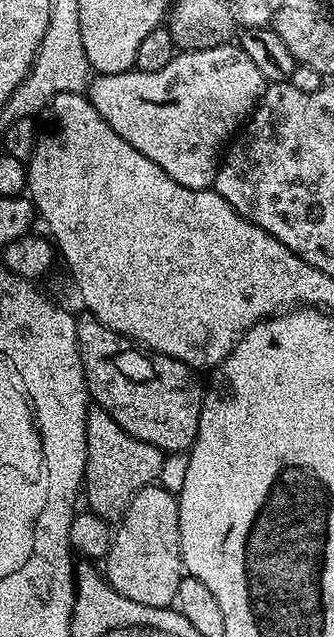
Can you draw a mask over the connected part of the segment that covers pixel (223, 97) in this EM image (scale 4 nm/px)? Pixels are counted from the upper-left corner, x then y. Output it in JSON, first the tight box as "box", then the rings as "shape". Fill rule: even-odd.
{"box":[85,44,265,190],"shape":[[[228,44],[208,50],[189,50],[176,53],[175,59],[169,64],[165,64],[165,68],[161,68],[161,72],[141,72],[132,68],[123,74],[95,74],[90,79],[85,97],[91,101],[93,108],[97,108],[97,112],[103,117],[105,124],[109,124],[109,128],[113,128],[113,132],[117,132],[117,136],[121,136],[126,142],[133,144],[133,148],[137,148],[137,152],[149,156],[149,160],[153,160],[153,164],[157,164],[165,173],[173,176],[173,180],[177,180],[177,184],[185,184],[185,188],[194,190],[205,190],[214,187],[215,173],[219,171],[221,155],[224,153],[225,147],[232,141],[236,131],[251,117],[255,107],[259,105],[259,99],[262,98],[264,89],[265,80],[261,76],[261,72],[257,72],[253,60],[249,60],[249,56],[245,56],[242,45]]]}

